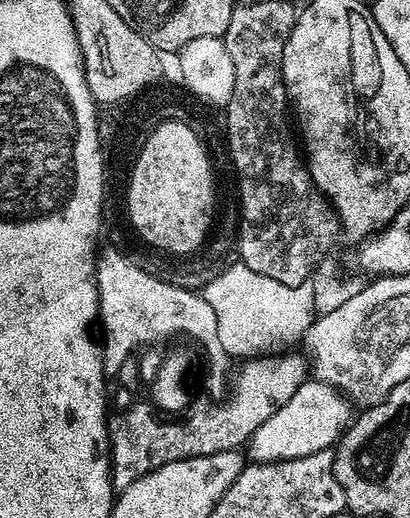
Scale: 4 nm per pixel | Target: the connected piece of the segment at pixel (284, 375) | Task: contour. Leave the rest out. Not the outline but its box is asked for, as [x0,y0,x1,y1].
[107,354,310,492]

